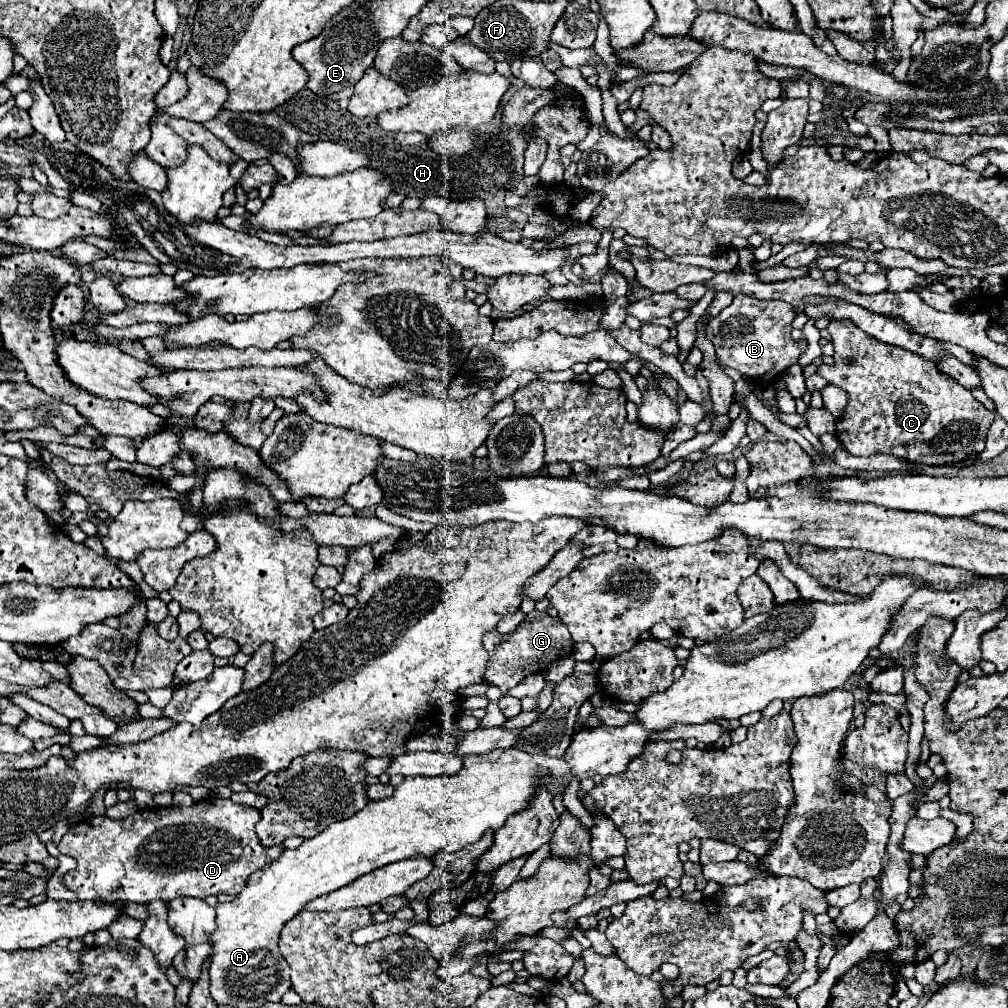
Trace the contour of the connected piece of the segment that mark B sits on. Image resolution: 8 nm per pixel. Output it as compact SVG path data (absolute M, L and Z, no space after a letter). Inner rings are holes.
M737 294L733 302L707 322L707 338L715 346L715 358L721 368L735 368L745 378L777 378L795 364L803 348L791 340L793 306L781 300L757 300Z

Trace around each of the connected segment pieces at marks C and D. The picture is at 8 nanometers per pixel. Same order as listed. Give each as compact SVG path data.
M833 320L829 324L829 334L831 344L835 346L835 364L819 364L817 374L823 376L829 384L835 384L849 392L849 406L837 420L837 438L849 454L891 454L897 458L907 458L911 462L939 466L983 452L987 430L993 424L995 414L977 402L967 388L957 384L947 374L939 372L933 362L921 358L919 354L909 354L909 350L901 350L899 346L889 346L865 334L849 320Z
M207 798L189 808L149 808L125 820L89 816L67 830L59 852L73 856L77 868L67 872L63 882L81 900L101 898L105 902L173 900L179 896L207 898L239 894L249 874L261 870L281 854L283 846L261 846L255 824L261 812L233 800Z

